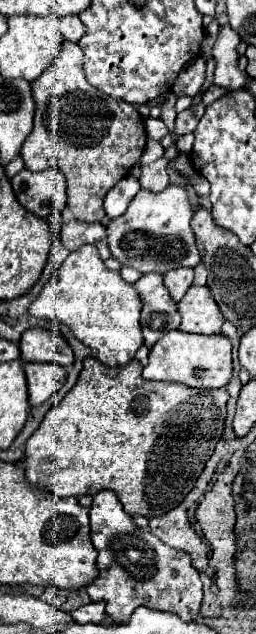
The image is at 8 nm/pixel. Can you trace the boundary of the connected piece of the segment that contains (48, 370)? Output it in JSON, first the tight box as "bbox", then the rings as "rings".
{"bbox":[23,363,67,409],"rings":[[[31,363],[23,365],[27,377],[27,393],[29,393],[29,407],[35,409],[65,383],[67,371],[59,367],[59,363]]]}

